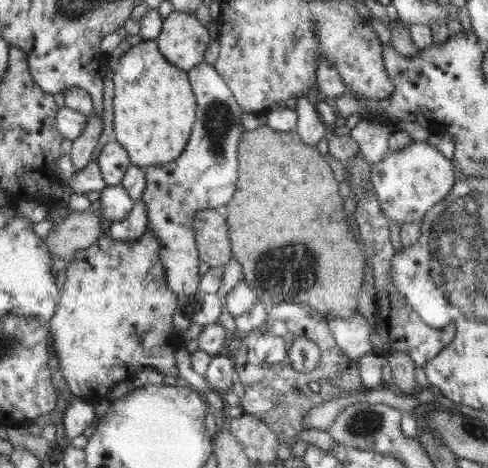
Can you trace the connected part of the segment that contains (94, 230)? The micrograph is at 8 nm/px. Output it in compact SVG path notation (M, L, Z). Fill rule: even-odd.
M90 208L83 211L69 211L55 231L50 231L44 241L52 254L70 263L75 253L96 244L102 236L99 214Z

